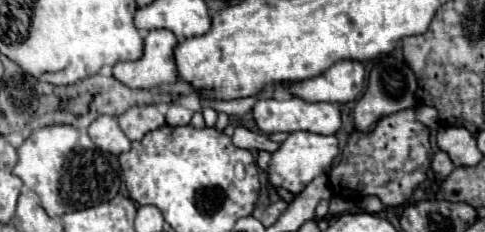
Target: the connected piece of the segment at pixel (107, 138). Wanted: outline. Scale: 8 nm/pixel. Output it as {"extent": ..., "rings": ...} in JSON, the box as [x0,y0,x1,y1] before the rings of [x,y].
{"extent":[89,116,131,154],"rings":[[[99,116],[95,122],[91,122],[89,126],[89,138],[93,138],[93,142],[111,154],[121,154],[127,152],[131,148],[129,138],[121,132],[121,128],[117,126],[117,122],[111,116]]]}

